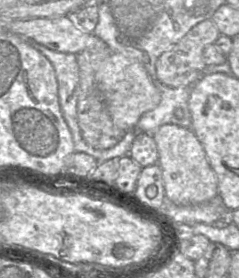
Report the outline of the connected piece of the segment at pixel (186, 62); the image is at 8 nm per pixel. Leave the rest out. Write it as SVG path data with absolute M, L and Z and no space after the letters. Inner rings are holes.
M211 20L195 25L178 43L157 59L157 79L170 88L193 86L206 73L204 49L213 45L220 36Z

